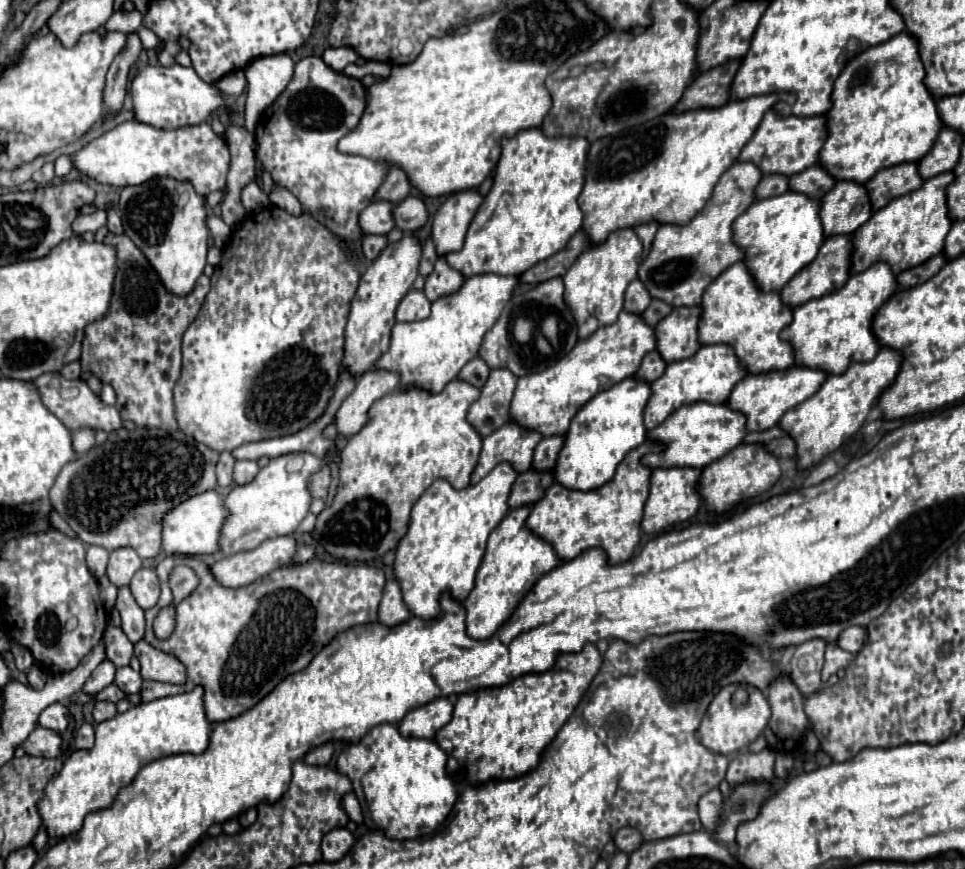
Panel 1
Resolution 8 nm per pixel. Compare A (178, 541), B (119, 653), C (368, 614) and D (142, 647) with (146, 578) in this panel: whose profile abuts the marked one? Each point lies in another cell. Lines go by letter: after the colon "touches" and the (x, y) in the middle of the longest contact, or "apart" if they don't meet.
A: apart
B: apart
C: touches (160, 588)
D: apart

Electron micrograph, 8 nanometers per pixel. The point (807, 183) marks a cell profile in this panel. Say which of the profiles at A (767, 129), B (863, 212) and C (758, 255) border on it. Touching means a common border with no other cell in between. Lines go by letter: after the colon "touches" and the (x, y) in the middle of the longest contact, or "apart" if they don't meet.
A: touches (803, 169)
B: touches (828, 191)
C: touches (804, 193)

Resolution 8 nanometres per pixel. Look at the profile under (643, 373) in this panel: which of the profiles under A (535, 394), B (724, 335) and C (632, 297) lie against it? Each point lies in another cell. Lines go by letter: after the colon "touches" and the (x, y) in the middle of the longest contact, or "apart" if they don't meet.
A: touches (641, 360)
B: apart
C: apart

